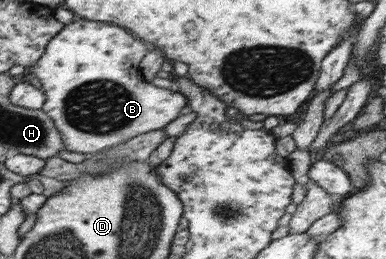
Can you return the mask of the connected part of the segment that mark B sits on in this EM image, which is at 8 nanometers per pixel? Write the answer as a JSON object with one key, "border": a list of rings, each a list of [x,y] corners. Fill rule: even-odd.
{"border":[[[81,19],[65,26],[48,45],[45,55],[30,70],[39,79],[46,101],[42,108],[61,131],[67,151],[82,155],[99,152],[113,145],[126,143],[140,134],[161,130],[188,109],[183,93],[165,90],[145,83],[139,72],[140,64],[148,56],[147,44],[129,34],[125,28],[111,23]]]}

